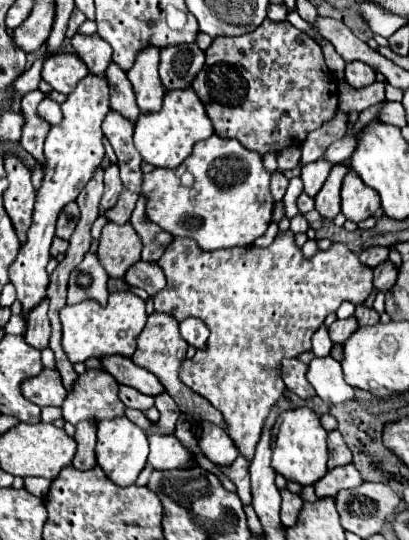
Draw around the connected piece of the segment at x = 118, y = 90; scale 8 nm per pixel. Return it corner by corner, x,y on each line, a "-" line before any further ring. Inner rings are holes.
113,62
109,64
105,76
109,76
109,82
113,84
113,100
111,100
111,108
115,112
119,112
121,116
129,116
129,120
133,120
133,124
137,122
141,110
135,106
133,100
133,88
127,80
127,74
121,72
121,68
113,66

